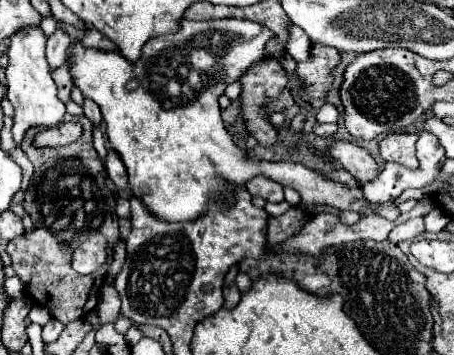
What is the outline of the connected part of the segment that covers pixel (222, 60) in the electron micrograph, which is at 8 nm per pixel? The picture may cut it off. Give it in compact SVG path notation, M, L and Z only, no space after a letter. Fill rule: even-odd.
M233 17L217 19L217 21L183 19L181 29L177 33L151 39L143 47L143 55L135 65L125 61L125 57L121 57L117 51L85 49L81 45L81 41L73 41L73 45L69 49L73 53L73 65L69 71L71 71L73 81L81 89L81 93L85 97L93 99L101 107L101 113L103 113L103 119L107 125L109 143L119 153L119 157L123 159L123 163L127 167L131 195L141 199L143 205L161 221L185 223L185 221L199 219L207 213L209 199L219 199L221 209L227 209L227 207L231 207L231 203L235 199L235 189L245 187L245 183L249 179L259 177L259 175L273 179L281 185L293 187L301 195L301 207L307 209L309 213L315 213L315 209L313 209L315 203L323 203L323 205L331 205L335 209L351 209L357 213L371 209L373 213L377 213L385 219L397 219L401 215L401 211L397 209L395 201L371 203L365 199L361 187L345 189L339 181L333 181L323 173L311 171L301 163L293 163L293 161L255 161L253 163L245 151L241 151L239 147L233 145L233 139L223 125L219 103L217 103L217 99L221 97L225 87L229 83L233 83L235 79L239 79L249 69L249 65L255 65L265 59L275 59L283 65L285 71L295 73L297 63L291 55L267 53L265 45L271 39L273 39L273 31L269 31L267 27L263 27L255 21L247 21L247 19L233 19ZM215 33L221 33L219 47L213 47ZM131 79L141 81L141 85L135 91L125 89L127 81L131 81Z

